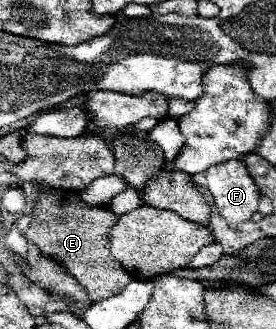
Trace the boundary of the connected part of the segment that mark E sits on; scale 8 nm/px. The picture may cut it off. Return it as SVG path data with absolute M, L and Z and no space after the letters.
M52 190L40 194L40 204L32 214L28 240L38 246L44 256L56 258L66 270L86 288L92 302L120 294L130 284L130 274L110 254L110 230L118 222L118 216L108 208L86 208L76 192Z

